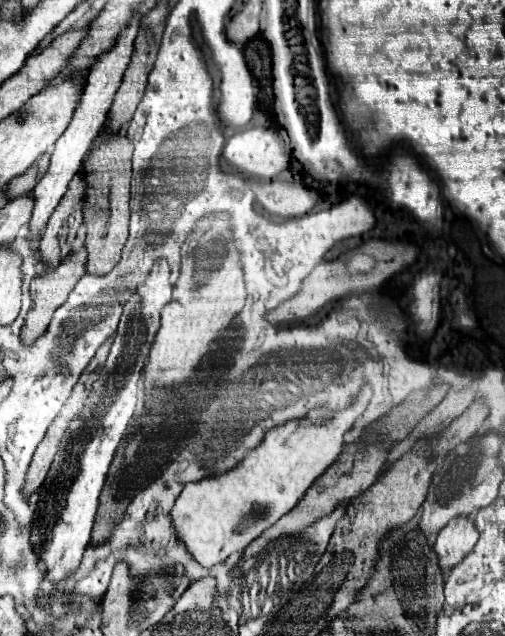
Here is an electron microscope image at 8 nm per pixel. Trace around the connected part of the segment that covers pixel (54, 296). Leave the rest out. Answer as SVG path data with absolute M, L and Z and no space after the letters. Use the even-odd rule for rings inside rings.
M80 250L78 254L72 254L72 256L68 256L66 260L62 260L62 264L60 264L58 268L48 270L48 272L44 272L42 276L36 276L36 278L32 280L32 284L30 284L30 300L34 302L34 306L28 310L26 324L24 324L22 334L20 334L22 344L30 346L30 344L34 344L34 342L38 340L38 336L44 334L44 330L46 330L46 326L48 326L52 314L54 314L54 310L68 300L68 294L72 292L72 288L76 286L76 282L84 276L84 272L86 272L84 266L86 266L86 252Z

